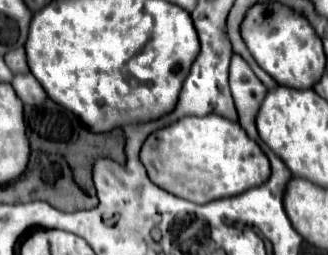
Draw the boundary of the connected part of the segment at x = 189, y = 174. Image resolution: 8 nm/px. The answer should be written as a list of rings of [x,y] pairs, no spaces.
[[[219,114],[185,116],[147,136],[141,148],[141,164],[159,188],[195,204],[237,196],[269,178],[269,160],[239,122]]]

